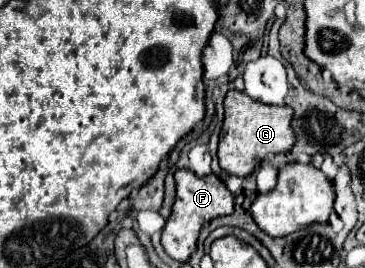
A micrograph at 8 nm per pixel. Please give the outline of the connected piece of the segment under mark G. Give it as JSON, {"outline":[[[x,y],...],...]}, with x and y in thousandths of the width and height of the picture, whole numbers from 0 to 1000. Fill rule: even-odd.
{"outline":[[[627,340],[616,354],[616,451],[600,519],[600,616],[627,653],[677,660],[688,653],[737,578],[792,571],[814,534],[797,474],[803,407],[786,392],[721,392],[660,340]]]}

